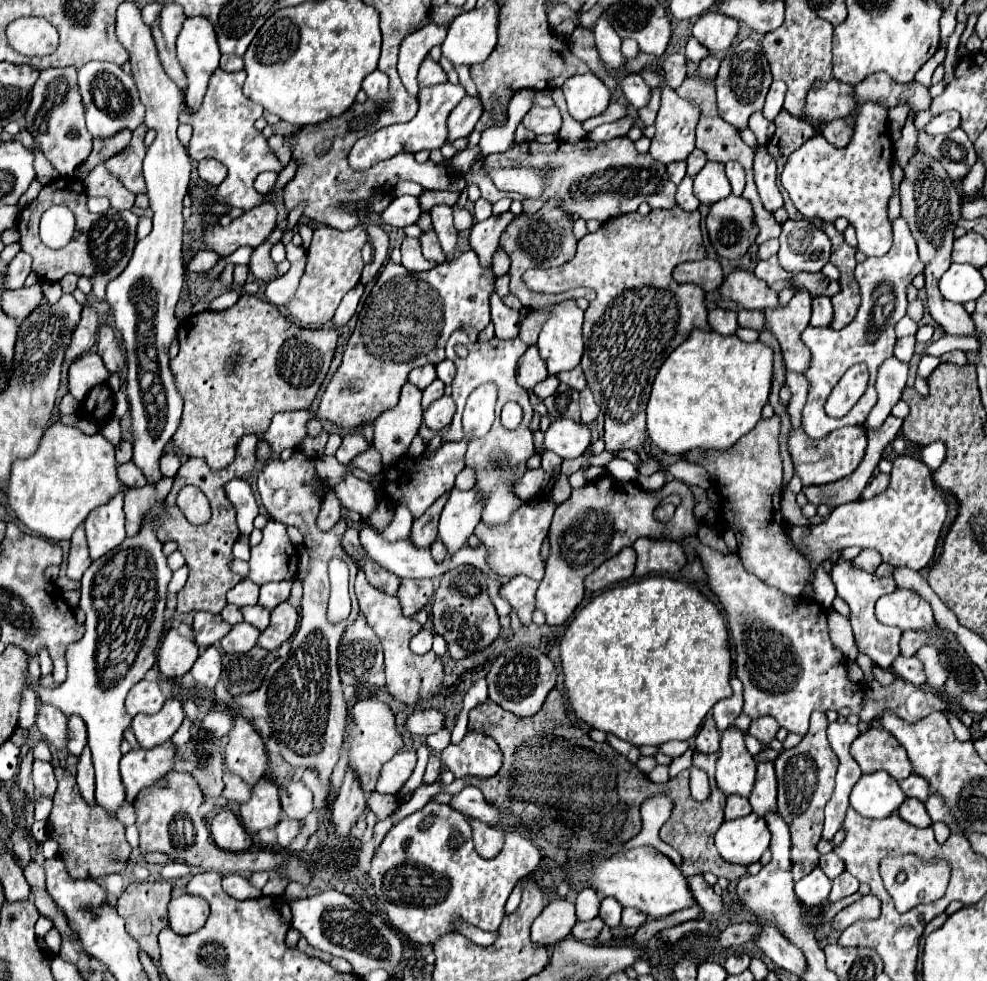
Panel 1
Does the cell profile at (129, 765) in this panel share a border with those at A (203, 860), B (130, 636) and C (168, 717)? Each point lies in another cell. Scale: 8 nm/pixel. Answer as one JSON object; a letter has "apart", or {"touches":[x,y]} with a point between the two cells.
{"A":{"touches":[143,788]},"B":{"touches":[120,777]},"C":{"touches":[155,746]}}

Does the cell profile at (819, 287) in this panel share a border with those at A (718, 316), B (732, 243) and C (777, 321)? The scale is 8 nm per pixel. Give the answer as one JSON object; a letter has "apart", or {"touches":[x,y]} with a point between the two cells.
{"A":"apart","B":"apart","C":{"touches":[806,291]}}

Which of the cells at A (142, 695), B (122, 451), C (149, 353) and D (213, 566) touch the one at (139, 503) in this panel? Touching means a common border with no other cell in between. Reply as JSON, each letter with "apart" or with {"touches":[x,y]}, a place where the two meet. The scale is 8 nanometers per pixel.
{"A":"apart","B":"apart","C":{"touches":[154,485]},"D":{"touches":[171,488]}}

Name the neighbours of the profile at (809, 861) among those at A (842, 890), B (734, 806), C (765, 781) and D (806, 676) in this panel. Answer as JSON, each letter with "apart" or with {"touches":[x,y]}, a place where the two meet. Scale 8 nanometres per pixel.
{"A":"apart","B":"apart","C":{"touches":[776,785]},"D":{"touches":[809,719]}}

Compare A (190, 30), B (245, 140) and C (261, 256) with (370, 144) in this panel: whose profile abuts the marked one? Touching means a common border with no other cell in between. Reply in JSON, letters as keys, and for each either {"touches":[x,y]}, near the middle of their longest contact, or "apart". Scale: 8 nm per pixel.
{"A":"apart","B":"apart","C":"apart"}

